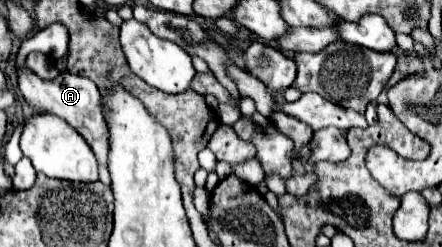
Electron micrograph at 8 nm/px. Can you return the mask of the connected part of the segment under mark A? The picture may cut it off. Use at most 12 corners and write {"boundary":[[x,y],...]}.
{"boundary":[[18,68],[36,108],[64,118],[98,162],[108,160],[100,92],[90,78],[42,80]]}

